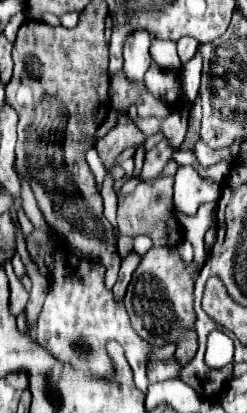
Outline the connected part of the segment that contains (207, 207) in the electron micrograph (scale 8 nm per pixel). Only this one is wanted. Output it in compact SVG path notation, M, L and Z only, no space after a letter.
M203 204L201 210L197 210L197 214L190 217L180 213L175 207L172 209L173 215L185 232L185 238L193 244L197 262L205 262L205 258L207 258L207 254L203 250L203 236L215 222L215 208L217 208L217 204Z

